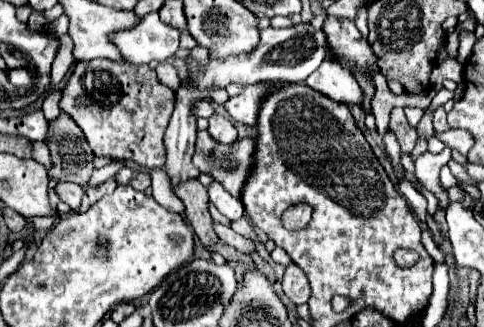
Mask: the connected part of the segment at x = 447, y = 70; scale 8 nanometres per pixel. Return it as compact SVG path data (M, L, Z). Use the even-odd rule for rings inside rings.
M447 57L432 69L432 78L430 78L431 87L434 90L442 88L442 80L454 80L456 84L464 82L464 65L456 62L456 59Z

